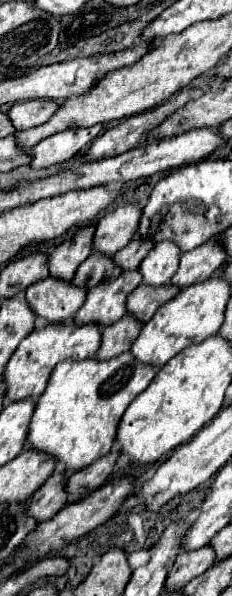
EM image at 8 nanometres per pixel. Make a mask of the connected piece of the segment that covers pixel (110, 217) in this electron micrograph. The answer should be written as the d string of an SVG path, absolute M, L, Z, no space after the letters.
M122 204L108 210L100 220L94 234L94 252L114 256L116 250L124 248L138 232L142 208L138 204Z

